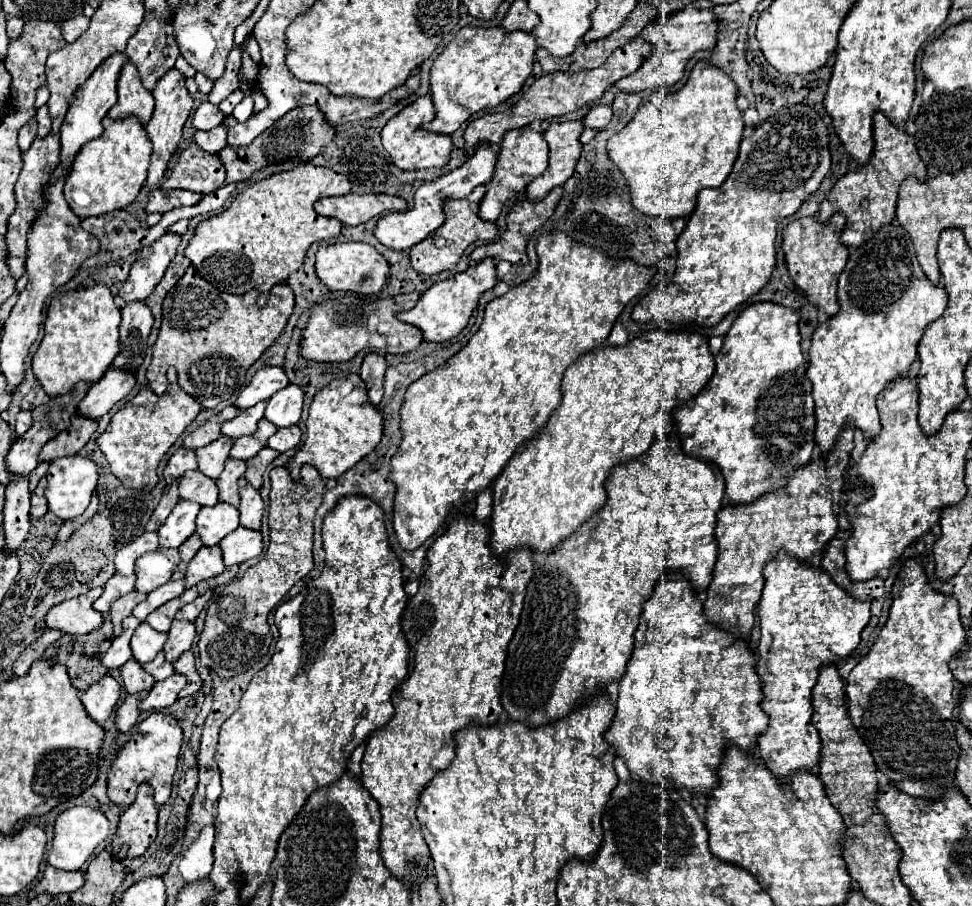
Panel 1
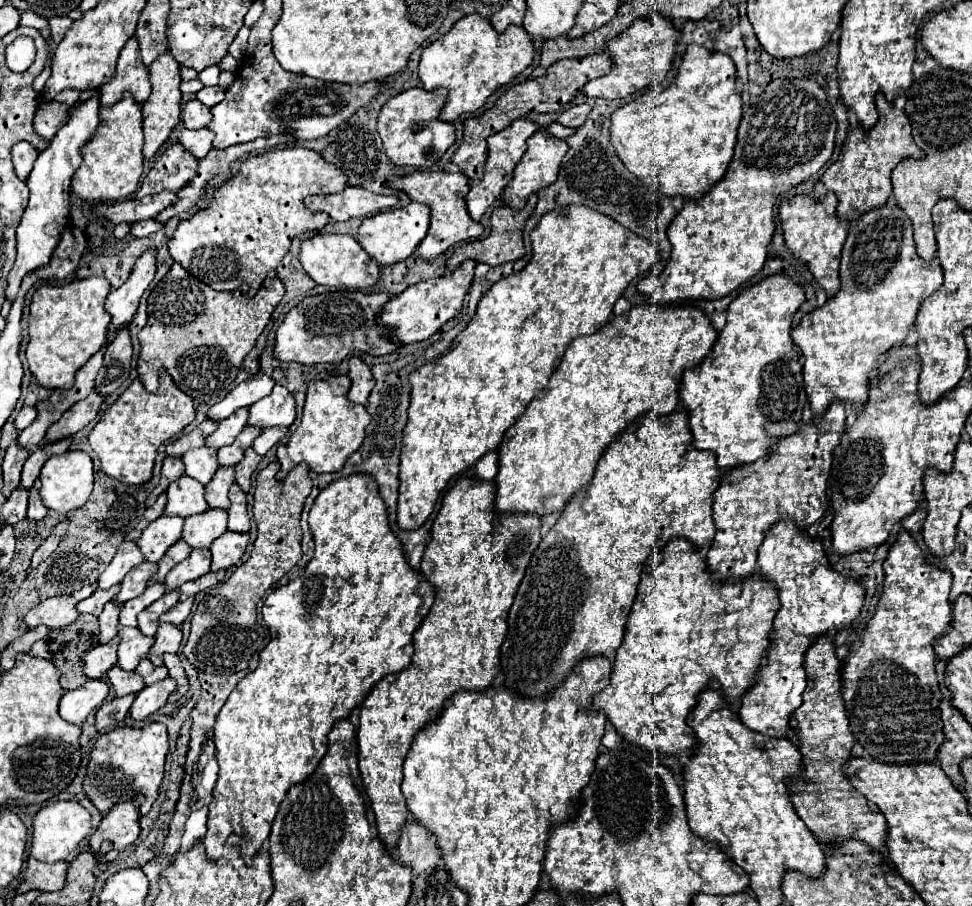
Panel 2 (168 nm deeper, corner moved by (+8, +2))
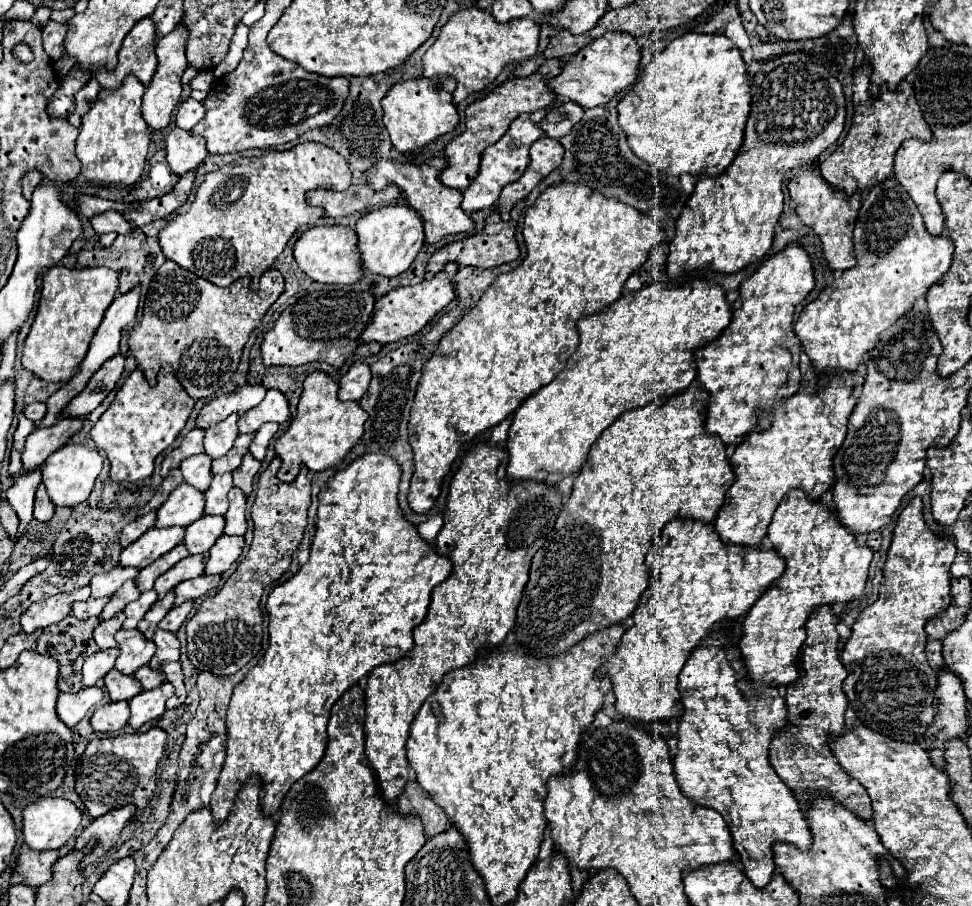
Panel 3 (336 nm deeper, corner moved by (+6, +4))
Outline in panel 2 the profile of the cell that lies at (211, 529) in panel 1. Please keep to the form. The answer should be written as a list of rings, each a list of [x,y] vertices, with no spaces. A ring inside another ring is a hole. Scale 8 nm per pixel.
[[[205,510],[203,514],[195,514],[191,518],[185,518],[183,526],[183,540],[191,548],[209,548],[215,538],[219,538],[223,532],[227,532],[227,512],[225,510]]]

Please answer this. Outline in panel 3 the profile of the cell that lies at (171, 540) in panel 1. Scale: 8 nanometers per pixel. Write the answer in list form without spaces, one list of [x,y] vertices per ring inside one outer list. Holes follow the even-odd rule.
[[[149,528],[139,540],[129,544],[119,558],[121,566],[137,566],[145,568],[151,562],[155,562],[161,554],[175,548],[179,542],[183,542],[183,528]]]

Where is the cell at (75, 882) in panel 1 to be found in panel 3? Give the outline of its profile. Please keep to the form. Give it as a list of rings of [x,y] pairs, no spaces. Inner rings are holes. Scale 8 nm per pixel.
[[[23,846],[19,852],[19,862],[15,872],[23,878],[21,882],[31,886],[31,888],[39,888],[45,882],[51,880],[51,868],[57,862],[59,854],[55,850],[47,850],[47,852],[35,852],[29,846]]]

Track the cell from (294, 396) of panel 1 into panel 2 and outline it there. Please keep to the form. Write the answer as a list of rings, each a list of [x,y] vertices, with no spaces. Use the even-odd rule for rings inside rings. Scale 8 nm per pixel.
[[[275,386],[269,396],[255,402],[249,408],[249,426],[269,428],[269,426],[291,426],[295,420],[295,400],[287,388]]]

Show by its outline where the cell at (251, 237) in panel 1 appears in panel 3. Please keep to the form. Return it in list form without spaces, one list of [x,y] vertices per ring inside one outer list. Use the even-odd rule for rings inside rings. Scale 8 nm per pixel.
[[[301,142],[285,152],[267,152],[261,158],[239,158],[205,174],[191,208],[171,218],[159,232],[167,260],[213,282],[229,286],[247,274],[263,274],[273,266],[295,232],[311,228],[324,210],[309,206],[305,192],[313,188],[347,190],[351,170],[345,160],[323,144]]]

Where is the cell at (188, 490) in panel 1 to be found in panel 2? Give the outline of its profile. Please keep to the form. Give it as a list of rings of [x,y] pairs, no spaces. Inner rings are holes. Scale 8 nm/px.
[[[181,476],[179,480],[175,480],[169,488],[167,488],[167,506],[165,506],[165,516],[193,516],[193,514],[201,514],[205,512],[209,506],[205,502],[203,496],[203,486],[199,482],[195,482],[193,478]]]

